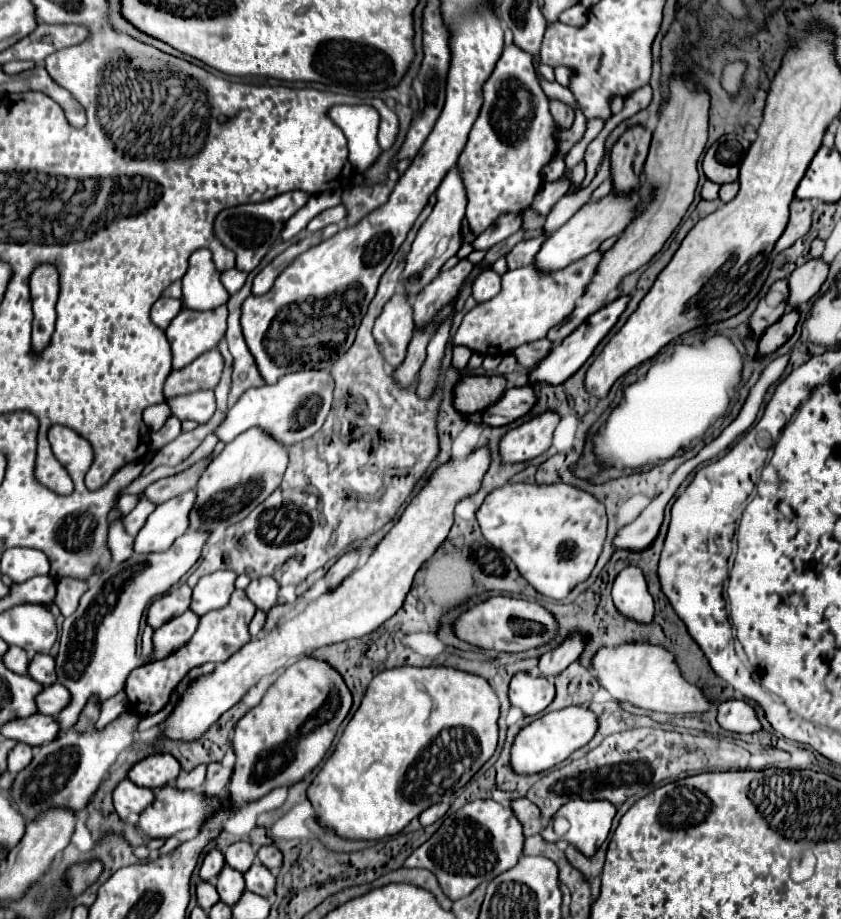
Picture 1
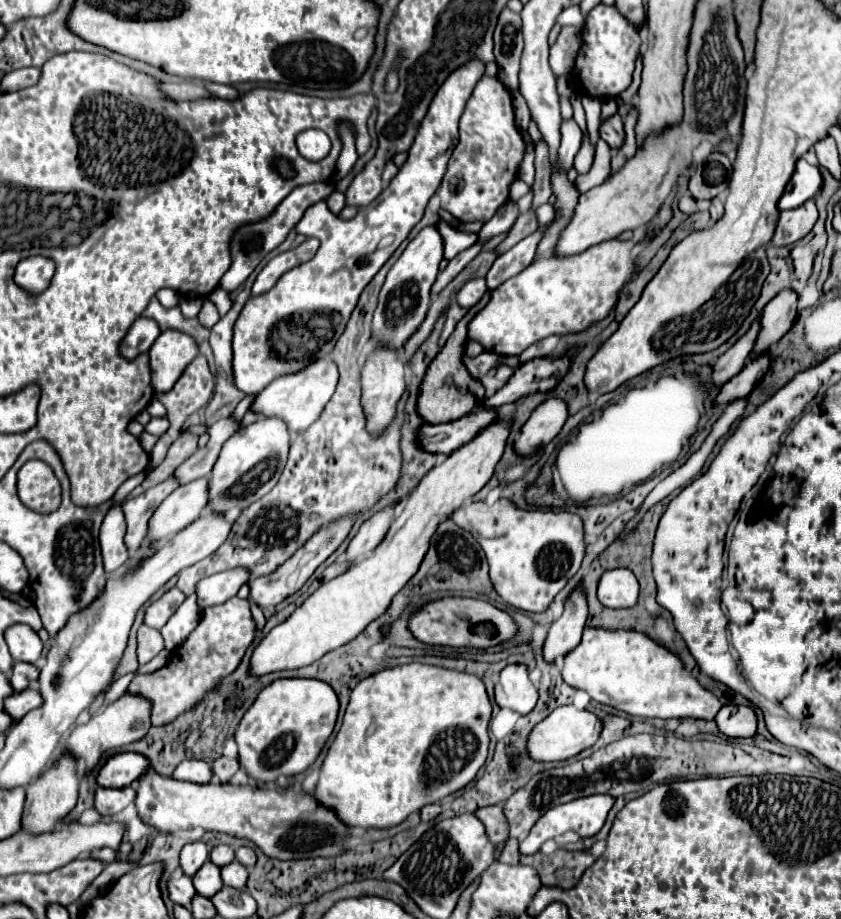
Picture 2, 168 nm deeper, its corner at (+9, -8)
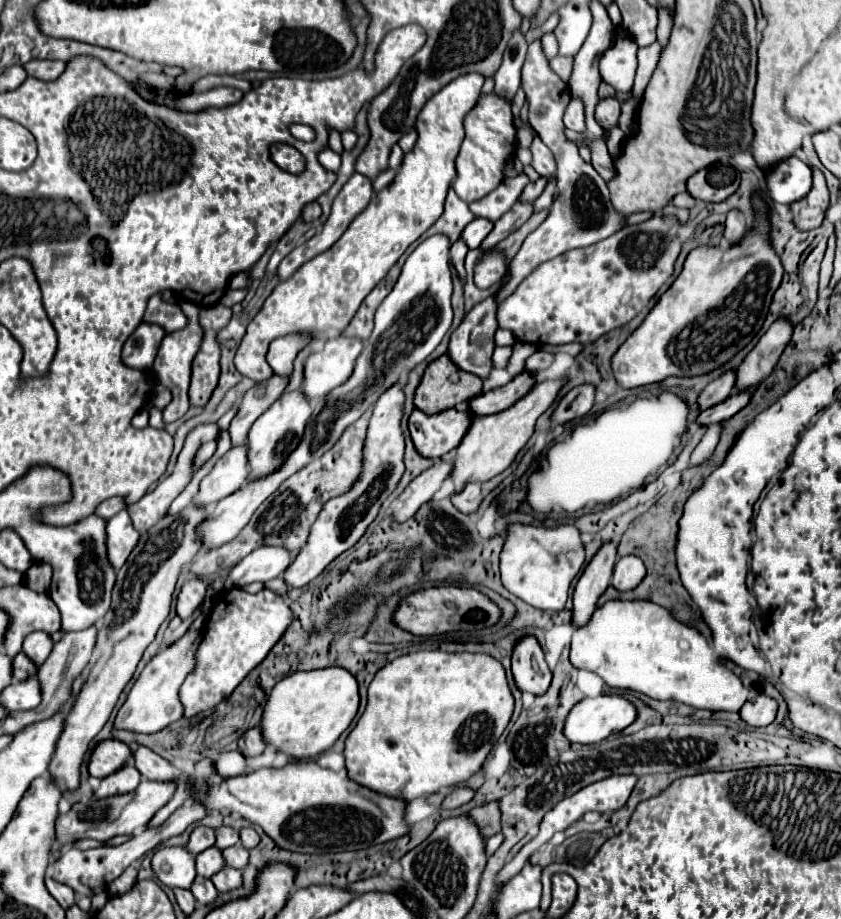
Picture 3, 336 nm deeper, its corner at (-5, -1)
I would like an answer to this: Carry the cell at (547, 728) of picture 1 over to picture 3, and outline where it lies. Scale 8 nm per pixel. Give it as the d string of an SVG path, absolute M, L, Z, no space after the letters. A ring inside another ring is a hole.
M612 694L612 696L584 698L570 710L564 724L564 736L572 744L596 744L614 732L622 732L626 726L634 722L634 718L636 718L636 708L622 696Z

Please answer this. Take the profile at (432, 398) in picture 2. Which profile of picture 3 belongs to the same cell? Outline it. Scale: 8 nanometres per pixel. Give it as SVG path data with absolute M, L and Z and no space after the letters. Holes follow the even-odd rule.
M442 354L428 364L414 398L418 410L426 414L444 412L446 408L468 404L470 398L482 392L482 378L462 370L458 370L460 382L450 382L450 372L454 370L458 368L448 354Z

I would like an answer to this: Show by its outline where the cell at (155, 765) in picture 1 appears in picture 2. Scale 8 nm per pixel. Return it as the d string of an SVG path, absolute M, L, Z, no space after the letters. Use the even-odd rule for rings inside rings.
M116 753L98 771L100 787L126 787L148 771L148 761L140 753Z

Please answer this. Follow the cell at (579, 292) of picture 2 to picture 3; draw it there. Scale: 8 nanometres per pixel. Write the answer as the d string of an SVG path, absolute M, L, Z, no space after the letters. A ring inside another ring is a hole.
M652 216L642 224L620 228L594 246L576 248L554 260L542 262L540 268L534 268L534 272L526 276L526 280L522 280L522 284L498 304L498 326L510 330L520 342L558 346L568 342L592 342L602 334L628 324L672 274L674 262L682 248L682 242L676 236L678 226L680 224L674 216Z

